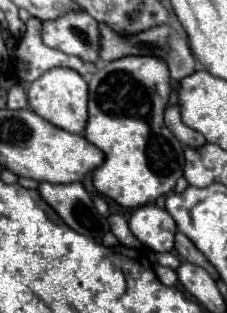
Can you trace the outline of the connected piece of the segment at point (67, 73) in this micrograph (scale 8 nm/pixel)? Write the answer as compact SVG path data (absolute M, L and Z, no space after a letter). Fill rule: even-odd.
M51 68L27 88L27 98L29 108L53 126L73 134L83 134L87 124L87 82L79 72L71 68Z

